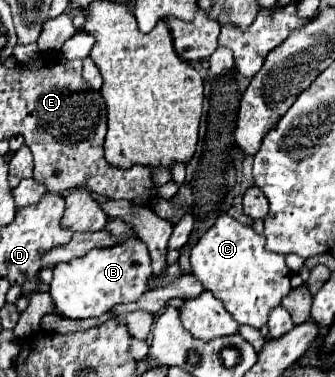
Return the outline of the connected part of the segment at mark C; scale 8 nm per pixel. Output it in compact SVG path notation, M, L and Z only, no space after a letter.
M231 216L217 218L213 228L191 248L191 272L203 282L205 290L223 300L227 312L239 322L253 328L263 328L269 318L269 310L281 304L289 294L291 272L283 254L265 250L265 236L255 234L253 228L243 226Z

